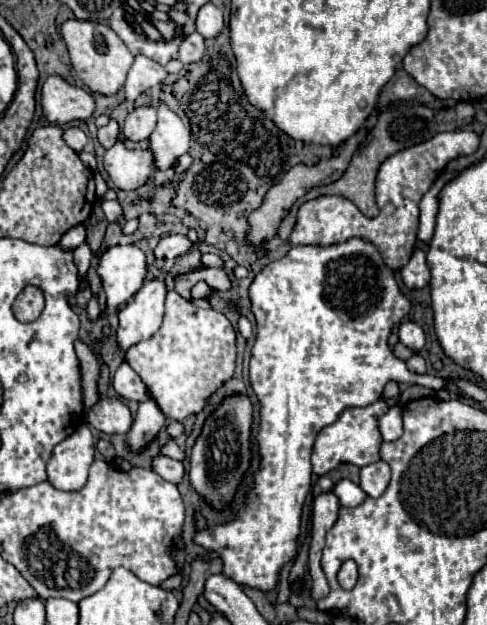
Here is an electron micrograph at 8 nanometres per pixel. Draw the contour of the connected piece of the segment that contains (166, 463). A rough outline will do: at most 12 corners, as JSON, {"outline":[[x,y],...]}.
{"outline":[[152,457],[152,471],[170,483],[180,483],[184,465],[164,457]]}

